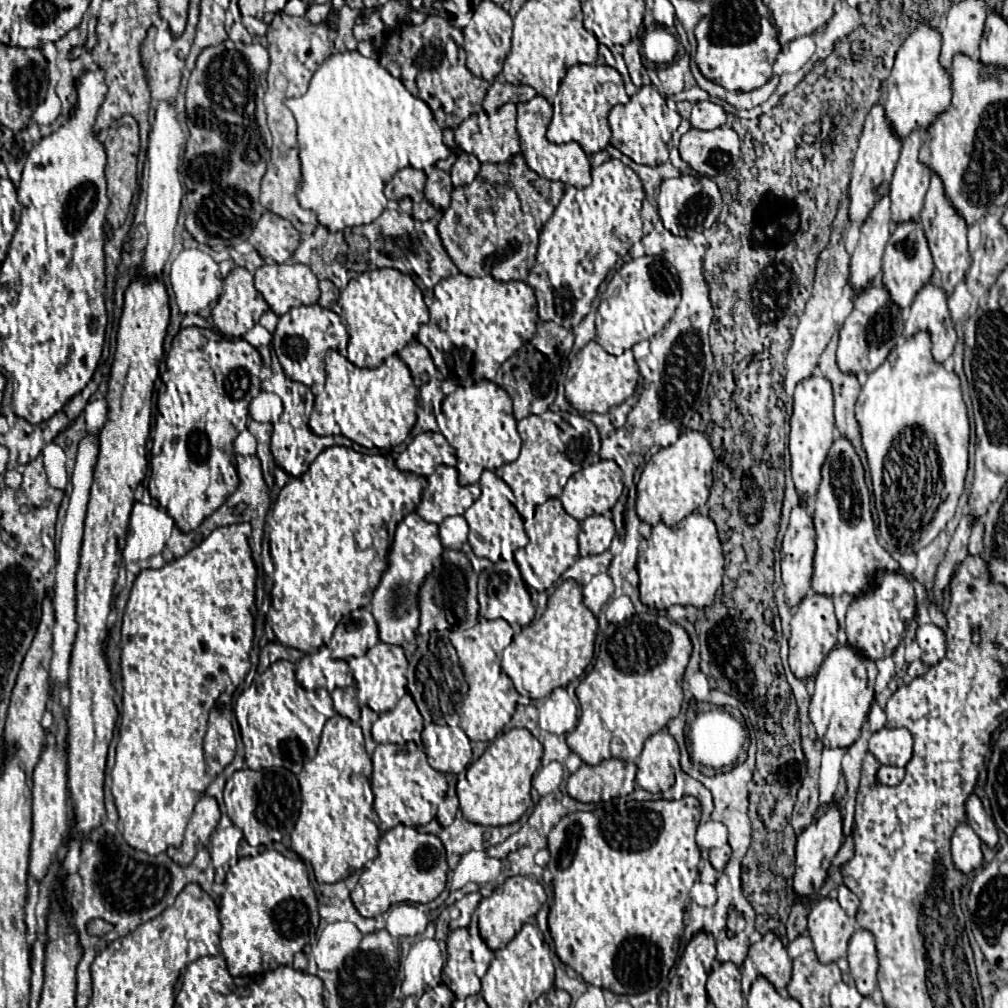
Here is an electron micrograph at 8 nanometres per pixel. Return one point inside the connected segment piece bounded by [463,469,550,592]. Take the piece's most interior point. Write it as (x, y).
(492, 516)

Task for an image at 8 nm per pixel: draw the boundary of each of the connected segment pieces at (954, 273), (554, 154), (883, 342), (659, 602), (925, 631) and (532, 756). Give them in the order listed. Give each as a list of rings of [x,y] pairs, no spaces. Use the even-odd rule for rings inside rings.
[[[939,175],[931,177],[931,185],[929,185],[925,205],[921,211],[921,225],[925,229],[925,237],[929,241],[929,249],[931,249],[935,267],[941,273],[941,287],[947,291],[947,295],[951,295],[953,289],[957,287],[957,283],[961,283],[965,279],[967,267],[971,265],[971,257],[967,251],[967,223],[959,215],[959,211],[953,207],[953,203],[949,201]]]
[[[537,95],[535,99],[531,99],[527,103],[517,105],[517,133],[521,139],[521,153],[523,153],[529,169],[533,169],[539,177],[545,177],[551,181],[561,181],[561,183],[573,185],[577,189],[583,189],[591,183],[591,165],[587,161],[587,155],[583,153],[583,149],[577,143],[555,145],[555,143],[547,141],[545,131],[551,121],[551,115],[553,115],[553,109],[551,109],[549,101],[541,95]]]
[[[871,283],[861,289],[853,301],[853,313],[845,319],[839,329],[839,345],[837,345],[837,363],[843,371],[861,373],[873,371],[883,363],[887,351],[895,347],[897,339],[903,335],[903,309],[891,299],[887,287],[883,283]]]
[[[691,513],[673,527],[657,523],[653,527],[651,537],[645,541],[645,547],[639,553],[637,573],[641,579],[641,601],[649,607],[709,607],[715,599],[717,589],[723,585],[723,551],[713,519],[701,513]]]
[[[921,625],[917,629],[917,643],[921,647],[921,661],[931,667],[945,657],[945,635],[937,625]]]
[[[511,729],[495,737],[485,753],[467,769],[467,783],[457,782],[456,793],[463,817],[477,825],[501,827],[519,821],[533,805],[531,779],[543,757],[543,745],[527,729]]]

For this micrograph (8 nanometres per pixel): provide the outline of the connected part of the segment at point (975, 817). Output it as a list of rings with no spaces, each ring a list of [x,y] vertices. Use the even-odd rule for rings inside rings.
[[[971,795],[967,801],[967,821],[971,823],[973,831],[987,847],[991,847],[991,849],[997,847],[997,843],[999,843],[997,827],[993,823],[993,819],[983,811],[983,805],[977,795]]]

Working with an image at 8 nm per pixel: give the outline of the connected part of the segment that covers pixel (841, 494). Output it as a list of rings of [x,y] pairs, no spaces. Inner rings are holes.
[[[837,437],[833,441],[823,463],[813,521],[817,529],[813,589],[817,593],[859,595],[869,587],[871,575],[877,569],[899,571],[899,565],[877,543],[875,523],[869,509],[869,489],[865,485],[865,471],[855,447],[845,437]]]

